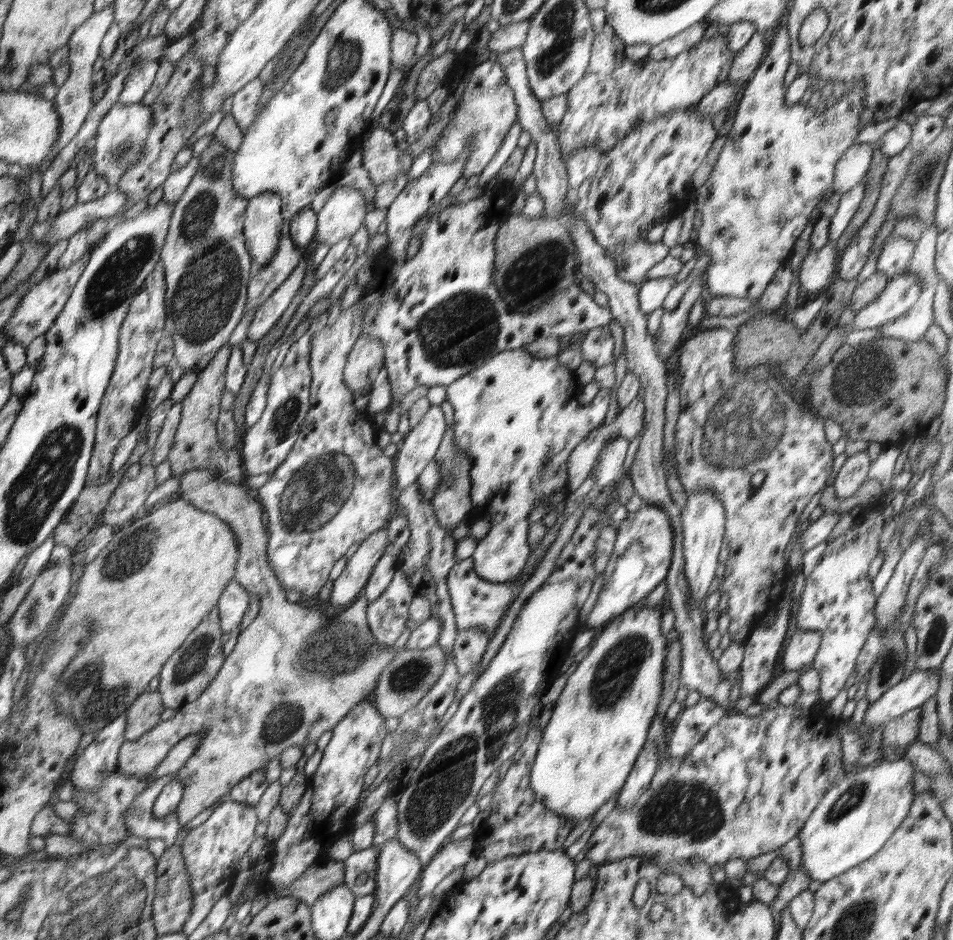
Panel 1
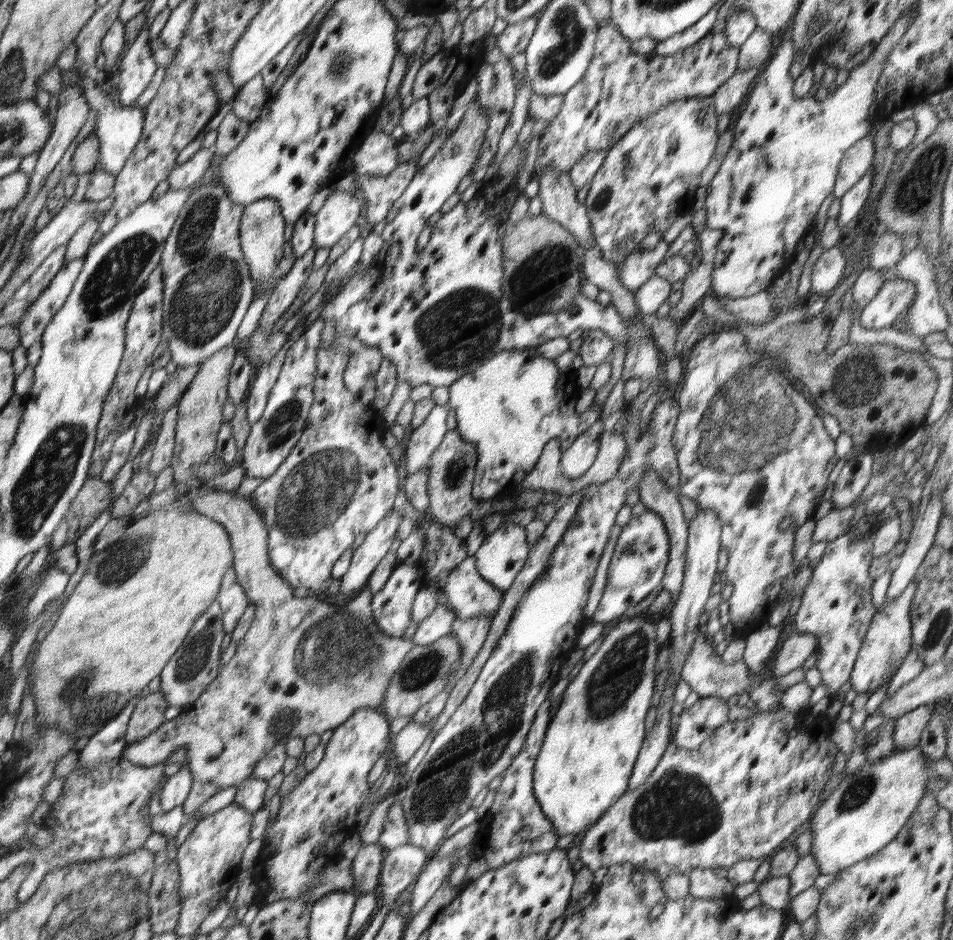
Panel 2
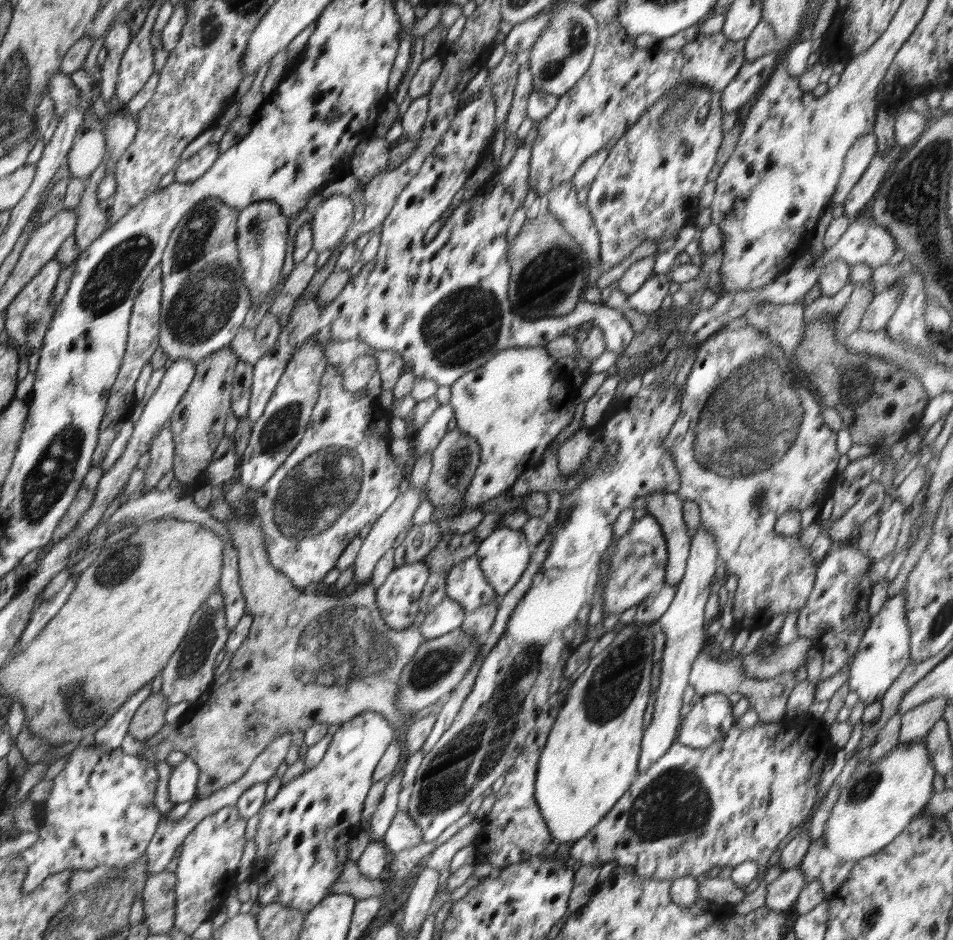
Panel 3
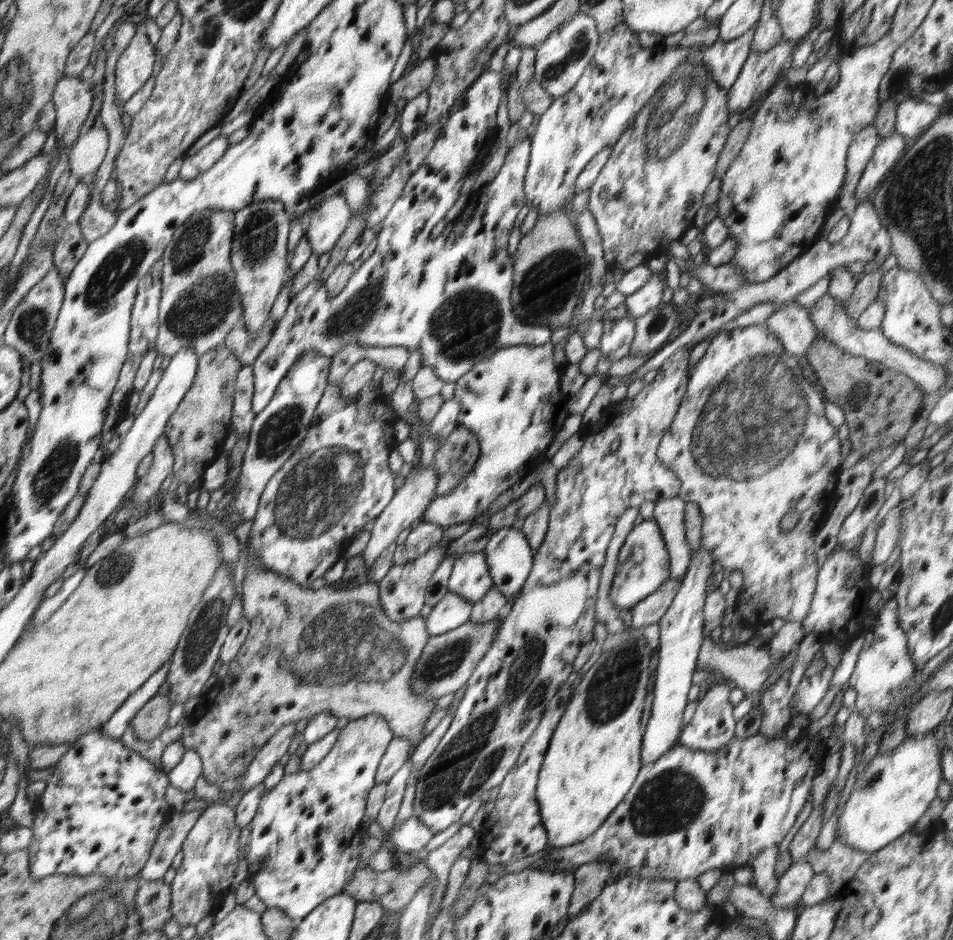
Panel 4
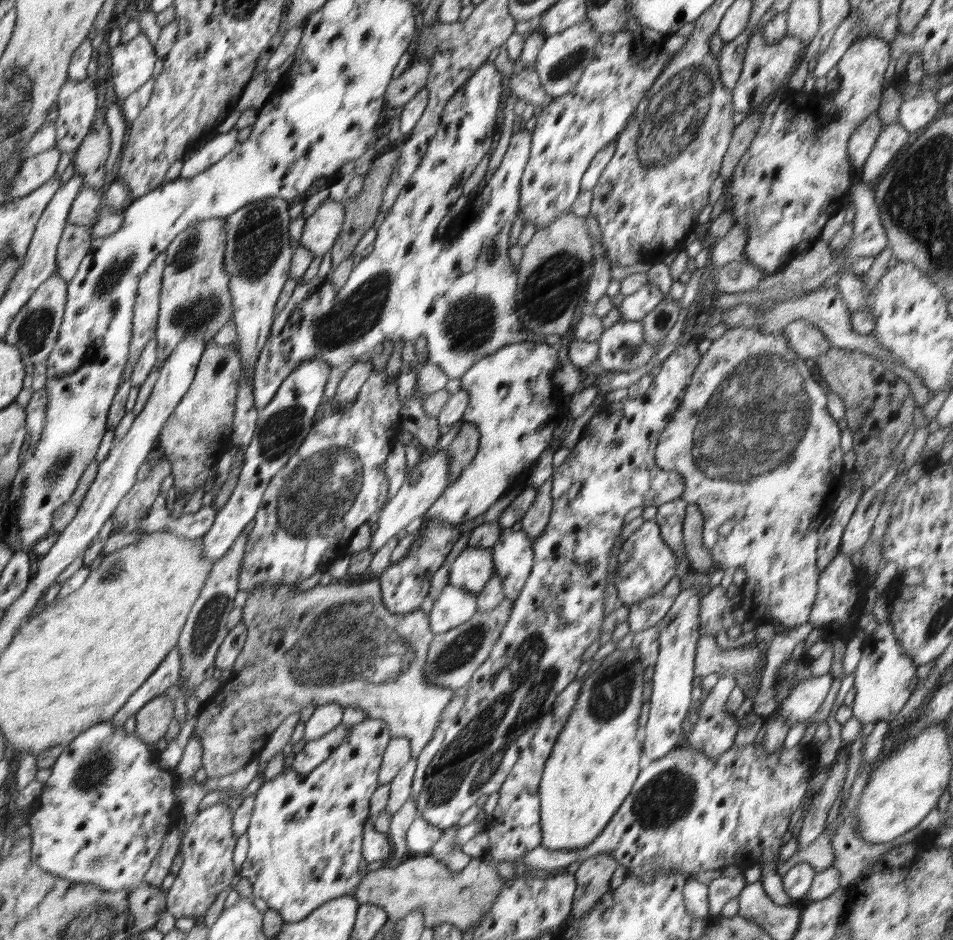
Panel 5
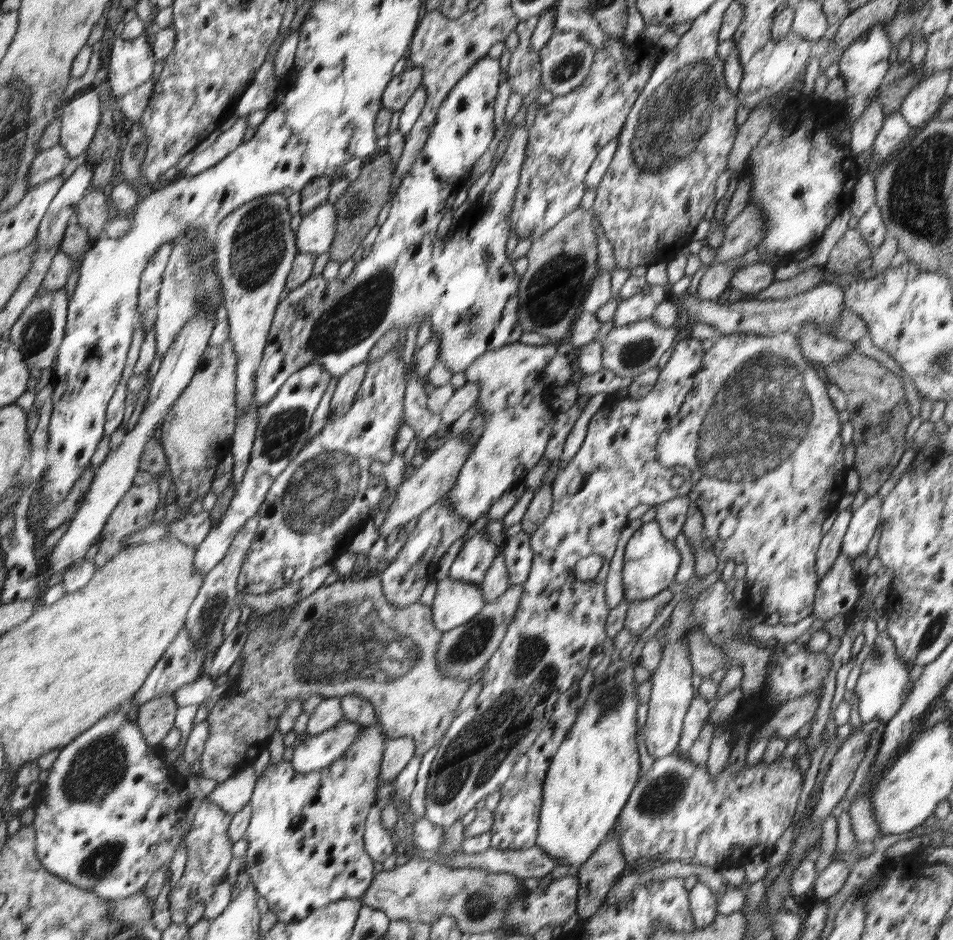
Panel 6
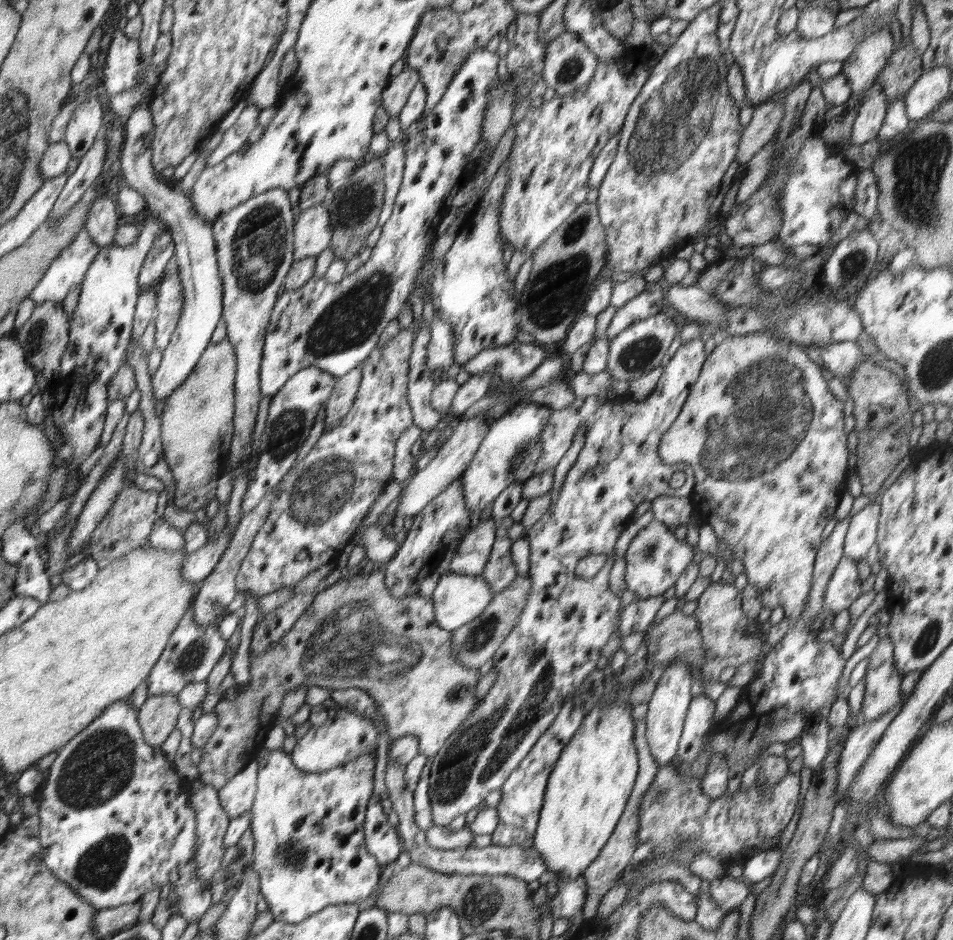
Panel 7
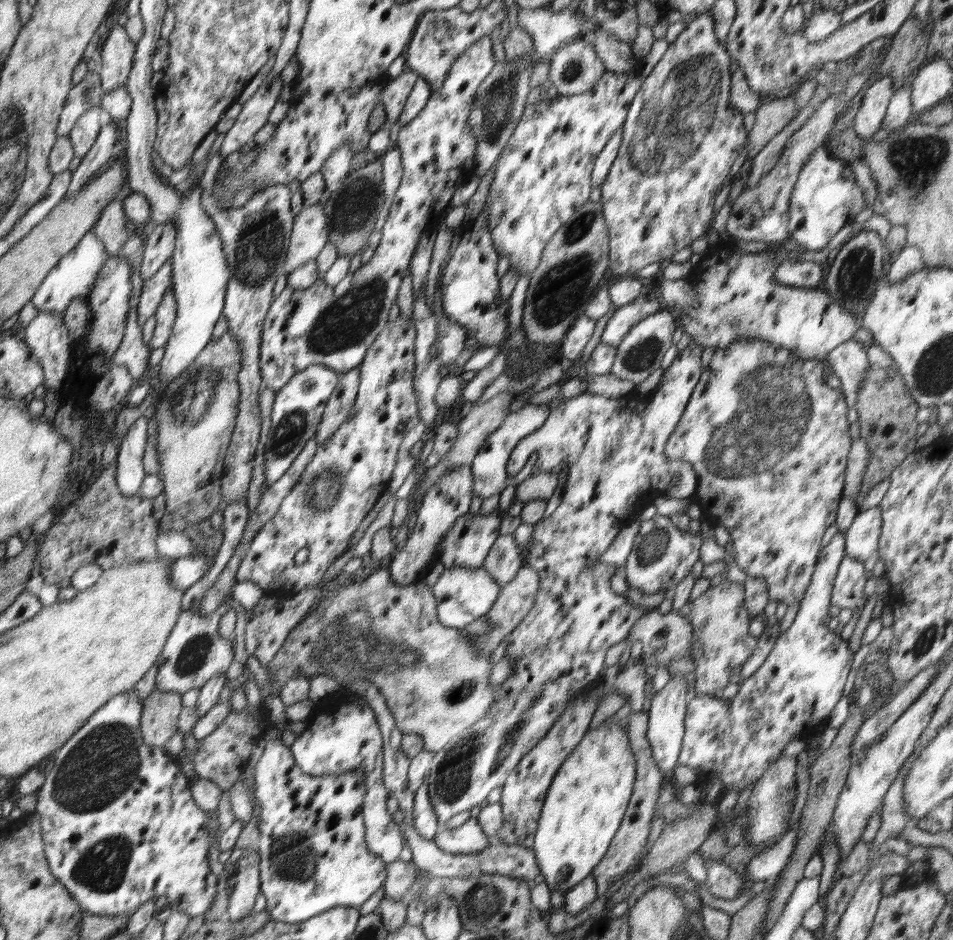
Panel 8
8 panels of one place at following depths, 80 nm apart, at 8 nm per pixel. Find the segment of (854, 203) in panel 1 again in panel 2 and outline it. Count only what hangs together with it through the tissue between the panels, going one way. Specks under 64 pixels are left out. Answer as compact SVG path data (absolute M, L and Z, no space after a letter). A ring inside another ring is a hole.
M871 168L852 188L849 188L842 198L840 198L840 212L837 216L839 226L848 229L852 222L860 214L861 208L864 206L868 196L870 196L872 178Z

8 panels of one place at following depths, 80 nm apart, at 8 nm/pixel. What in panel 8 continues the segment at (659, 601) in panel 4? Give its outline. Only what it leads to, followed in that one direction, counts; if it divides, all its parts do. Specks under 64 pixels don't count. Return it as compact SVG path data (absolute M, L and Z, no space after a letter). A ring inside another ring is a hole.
M691 341L680 351L661 375L661 381L648 404L634 403L618 414L615 411L621 406L620 399L584 392L551 408L546 422L514 447L507 466L510 475L518 474L528 456L537 453L532 476L540 472L559 473L562 469L568 471L568 476L560 504L554 513L534 524L530 555L524 562L539 574L540 588L536 591L534 606L506 638L504 656L515 658L512 674L497 688L497 699L487 715L450 739L445 747L435 754L430 764L426 779L428 798L440 829L443 829L454 815L487 803L490 791L506 783L510 772L534 745L544 738L575 692L579 692L599 675L600 670L604 668L604 657L608 648L624 642L637 620L650 611L629 606L625 597L611 589L611 578L616 571L614 564L596 563L591 568L586 563L600 558L610 548L616 535L635 519L635 514L644 505L655 502L660 496L686 499L694 495L698 480L694 472L688 474L692 478L671 485L674 475L682 472L682 462L668 460L664 454L664 447L669 434L680 422L692 391L701 377L702 350L701 346Z

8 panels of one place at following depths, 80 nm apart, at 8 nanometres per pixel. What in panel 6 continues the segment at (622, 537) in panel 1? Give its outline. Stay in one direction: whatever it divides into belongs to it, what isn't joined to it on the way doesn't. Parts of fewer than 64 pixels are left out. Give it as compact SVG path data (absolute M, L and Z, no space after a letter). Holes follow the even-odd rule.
M650 521L642 523L640 528L630 537L624 550L624 565L622 569L622 580L624 593L623 598L632 605L636 601L643 601L662 592L671 582L675 582L675 574L680 566L681 554L676 549L674 541L664 538L658 522Z

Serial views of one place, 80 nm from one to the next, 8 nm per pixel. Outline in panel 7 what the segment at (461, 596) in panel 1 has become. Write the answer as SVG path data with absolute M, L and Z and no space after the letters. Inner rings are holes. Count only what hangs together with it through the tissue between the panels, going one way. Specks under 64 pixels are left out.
M490 517L477 526L467 528L449 565L456 574L482 575L496 539L498 522Z

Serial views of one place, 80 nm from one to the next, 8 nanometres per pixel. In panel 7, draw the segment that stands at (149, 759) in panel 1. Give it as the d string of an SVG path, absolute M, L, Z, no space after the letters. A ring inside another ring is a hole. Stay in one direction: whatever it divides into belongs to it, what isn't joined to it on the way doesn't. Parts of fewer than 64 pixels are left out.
M372 566L369 571L370 576L368 578L354 578L354 580L348 580L348 582L344 582L344 580L342 582L336 581L328 588L318 591L310 606L298 617L298 620L290 627L287 634L284 634L272 647L272 650L250 656L250 680L247 687L245 689L239 688L239 695L235 700L225 700L222 698L214 708L215 713L218 715L218 724L202 749L202 758L197 766L200 781L206 785L210 784L218 790L230 778L234 778L238 772L242 772L250 762L257 761L259 754L254 753L254 743L265 740L268 731L275 725L278 716L277 712L283 703L286 693L299 686L306 686L308 689L312 686L321 686L322 688L332 688L333 690L340 688L360 688L360 690L365 690L370 697L375 698L375 704L377 704L377 708L379 708L379 712L383 716L383 722L387 726L387 734L396 739L406 735L417 736L420 748L419 754L425 755L427 758L437 755L445 740L465 722L467 716L481 702L481 698L474 696L474 689L477 687L477 682L480 678L478 674L479 668L471 670L471 668L466 668L464 664L460 664L455 660L456 656L449 649L451 631L438 626L431 597L422 597L419 595L419 592L405 594L402 598L392 596L385 585L384 568L382 566Z

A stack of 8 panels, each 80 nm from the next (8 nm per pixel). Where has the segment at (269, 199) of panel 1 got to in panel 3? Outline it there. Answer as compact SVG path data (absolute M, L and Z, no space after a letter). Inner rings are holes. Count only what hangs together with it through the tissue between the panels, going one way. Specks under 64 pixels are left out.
M258 201L239 209L237 220L237 249L242 282L250 292L250 308L260 306L274 292L284 264L288 226L290 222L281 212L281 206L274 201Z

